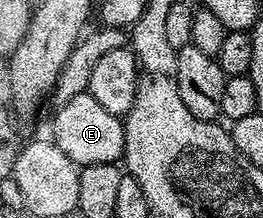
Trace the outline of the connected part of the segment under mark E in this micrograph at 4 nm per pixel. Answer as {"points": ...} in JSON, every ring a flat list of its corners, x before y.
{"points":[[89,92,78,94,55,109,50,139,78,166,106,162,115,164,124,154,124,121,110,114]]}

